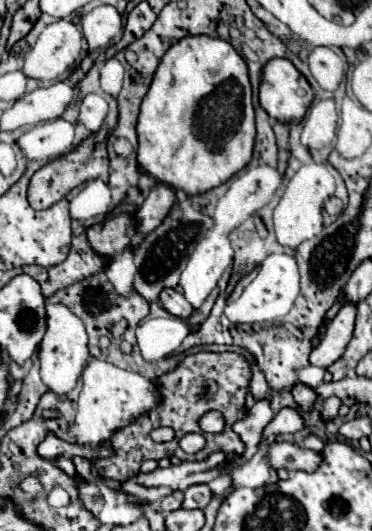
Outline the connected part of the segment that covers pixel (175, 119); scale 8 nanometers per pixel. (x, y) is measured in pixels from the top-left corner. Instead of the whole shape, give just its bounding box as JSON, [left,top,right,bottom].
[136,34,256,196]

